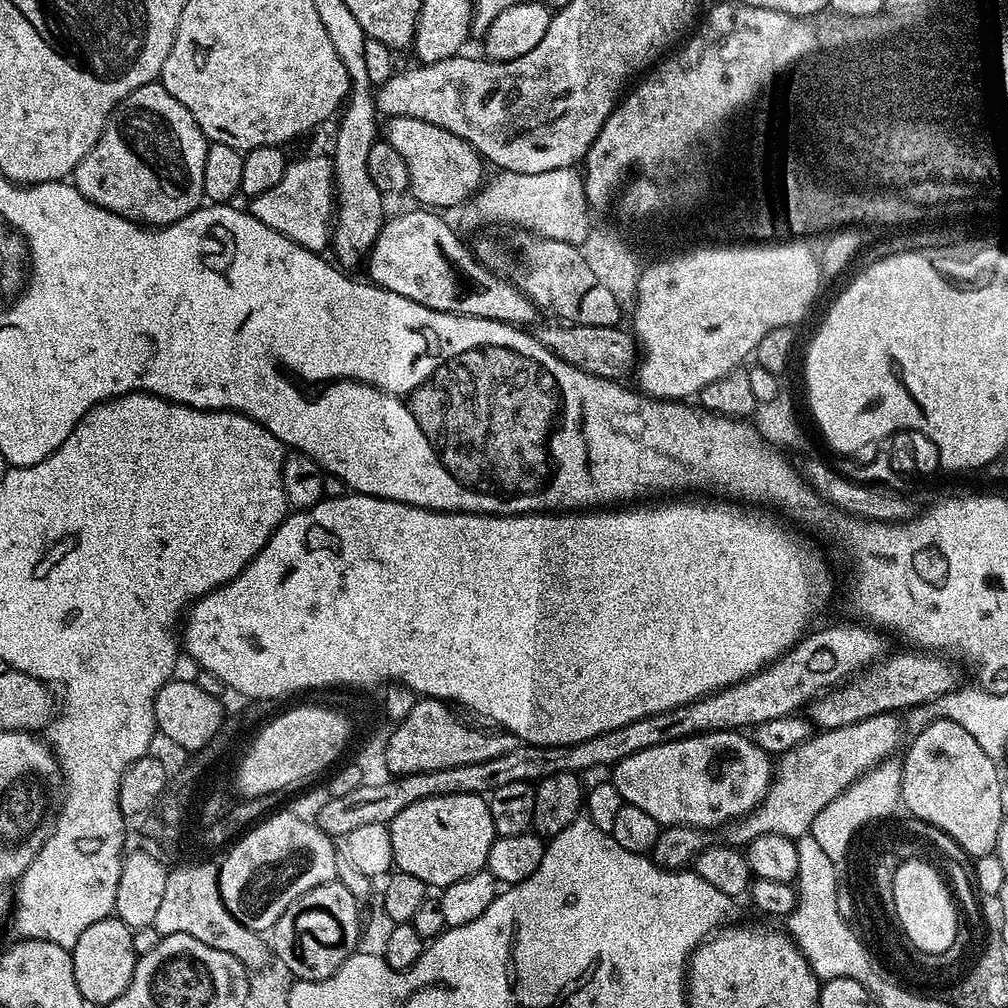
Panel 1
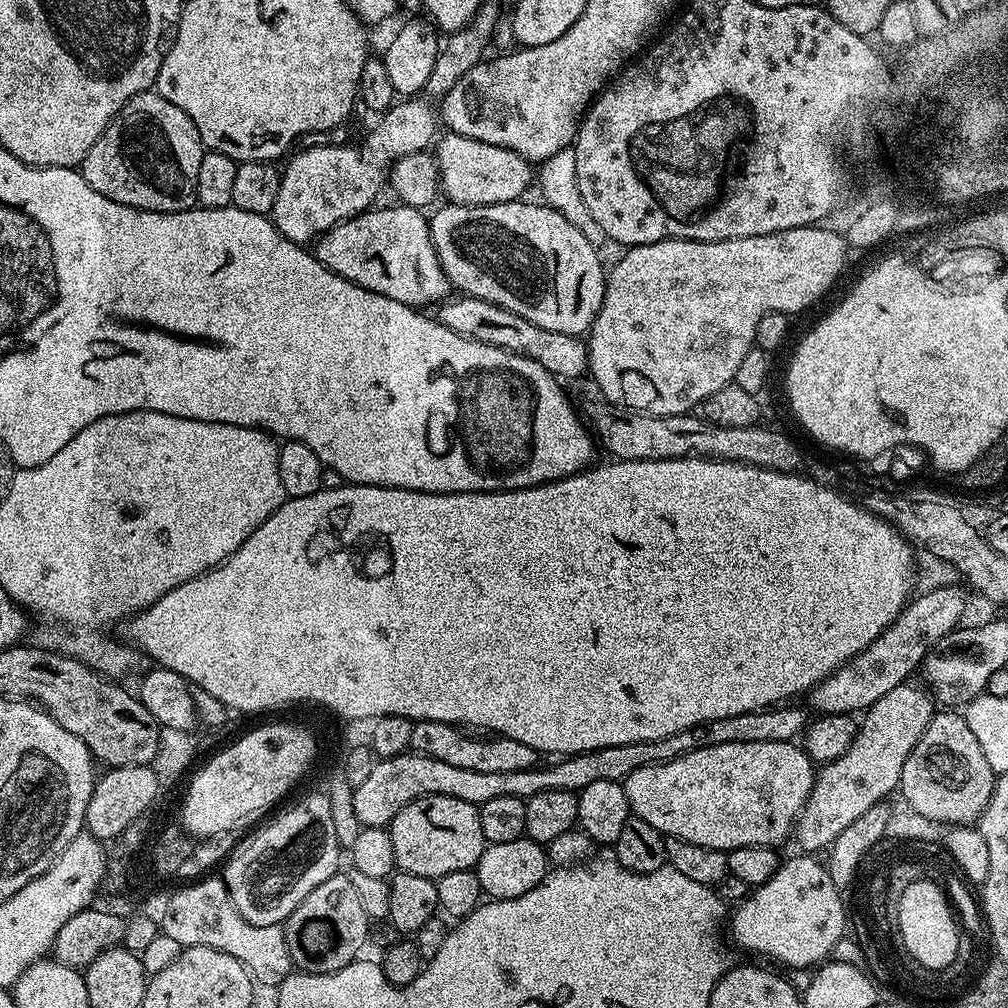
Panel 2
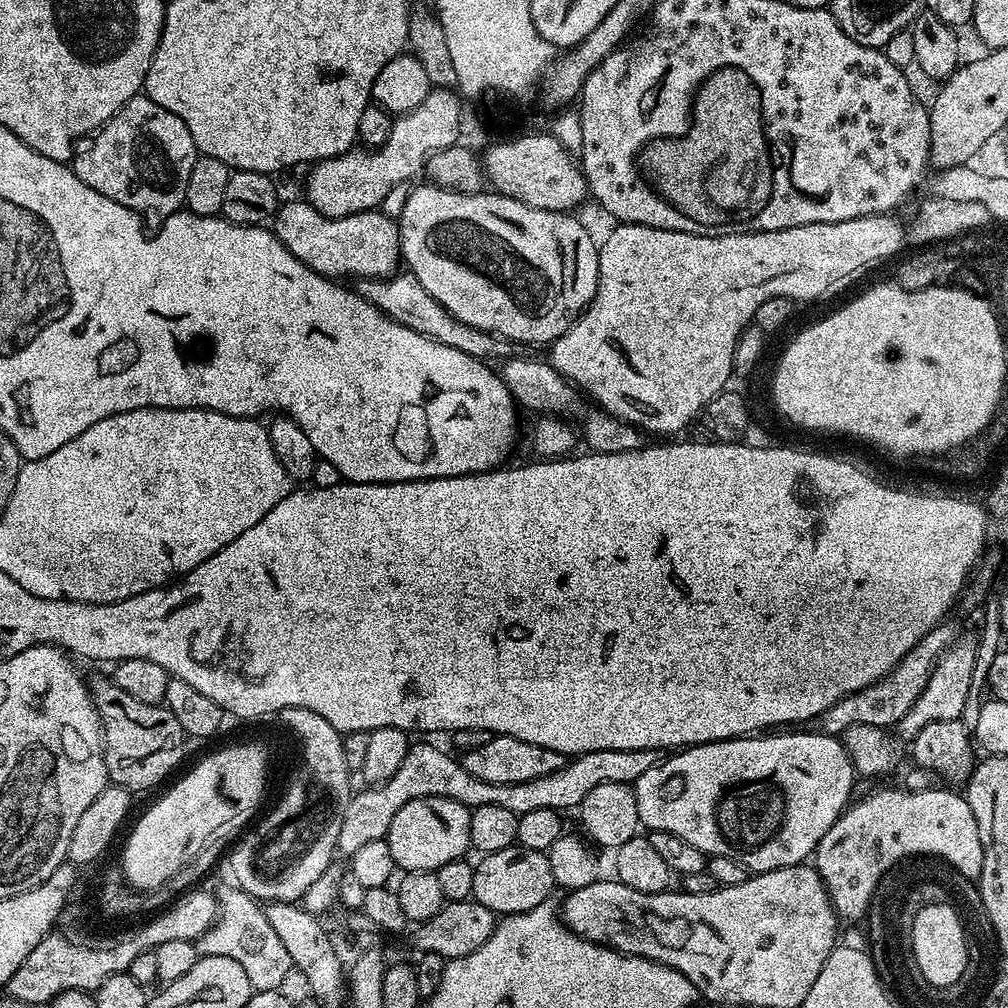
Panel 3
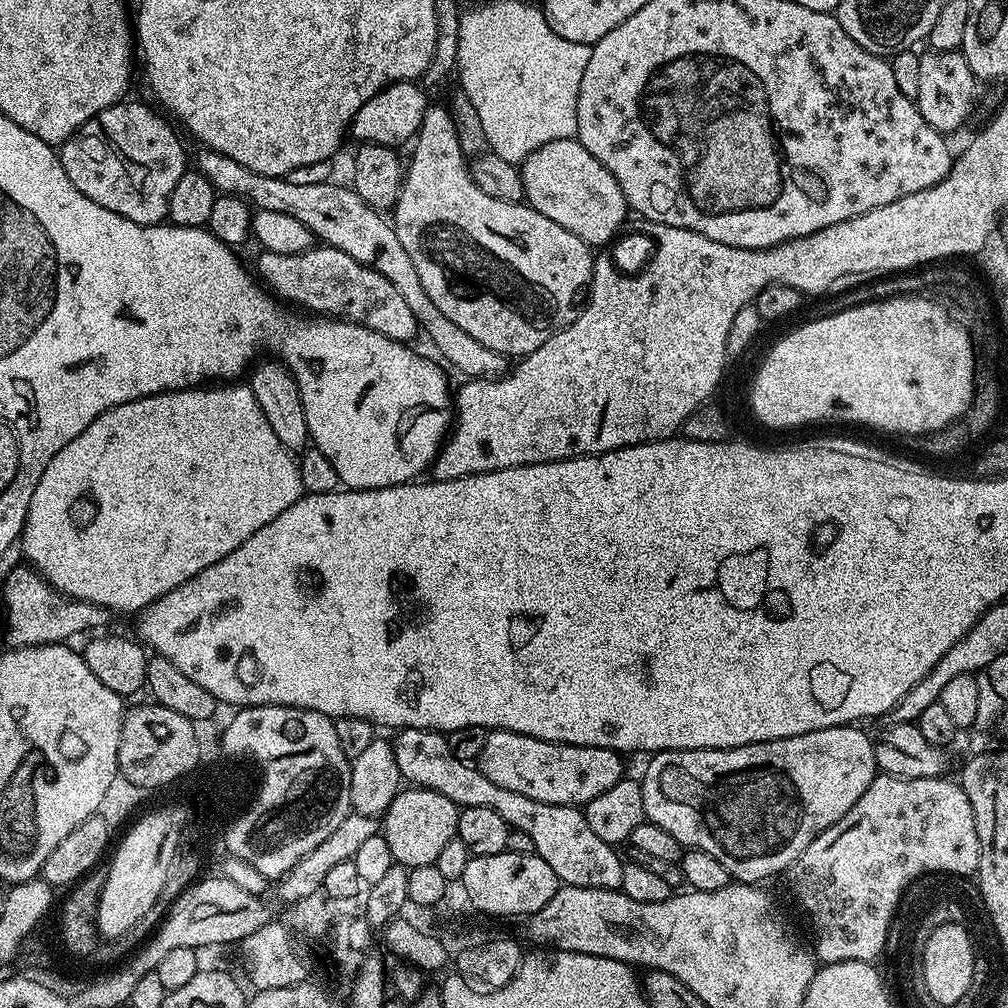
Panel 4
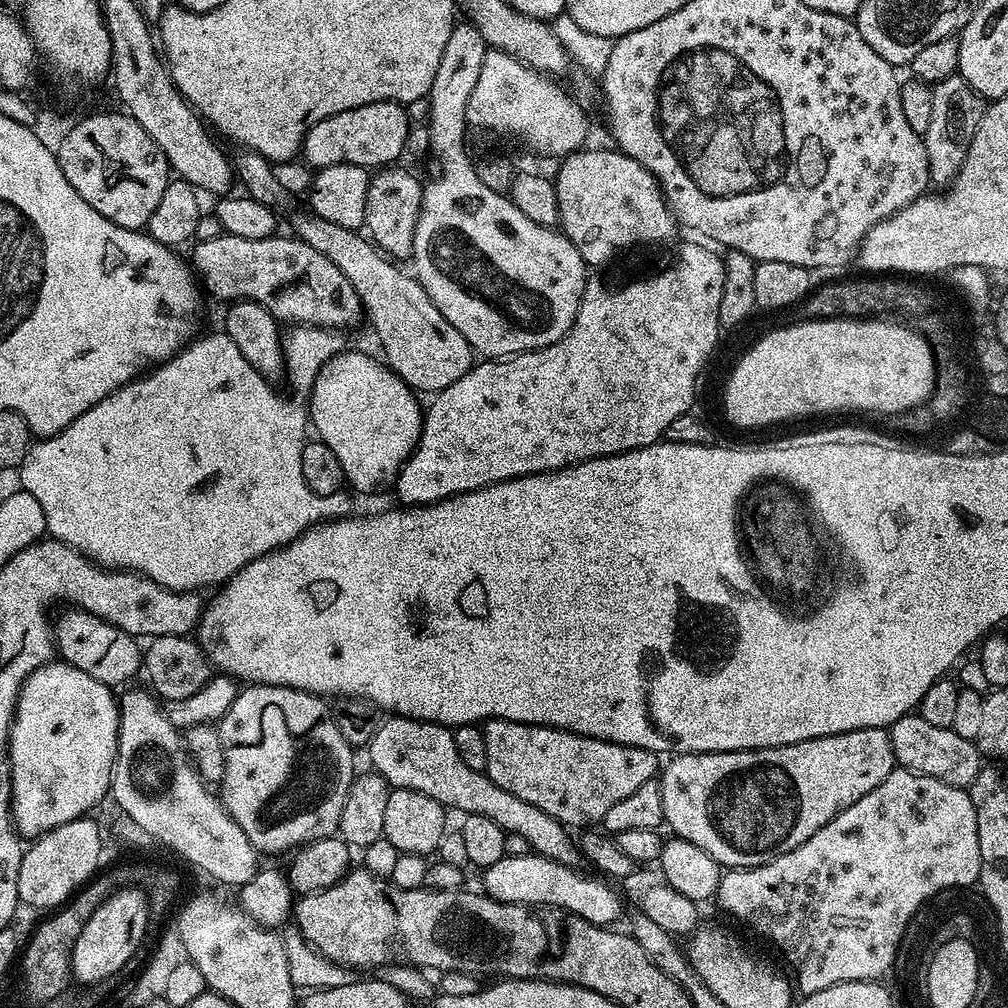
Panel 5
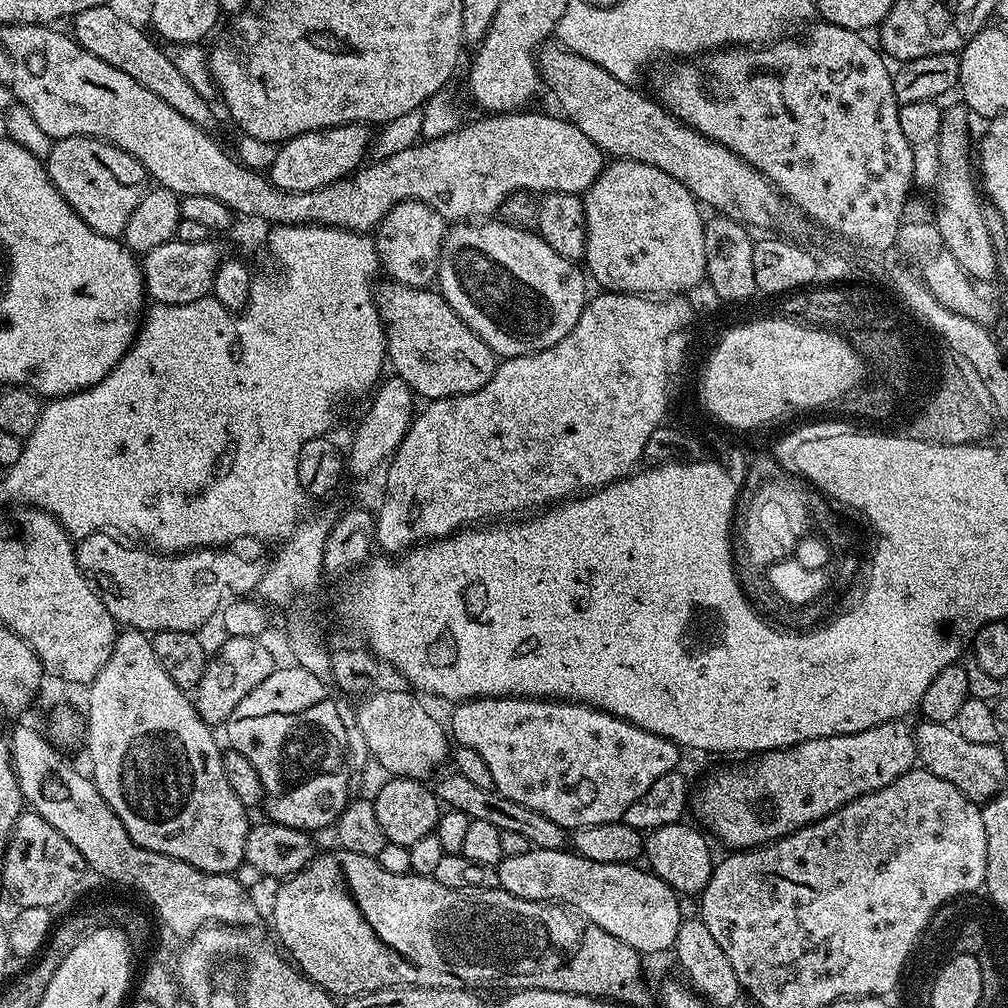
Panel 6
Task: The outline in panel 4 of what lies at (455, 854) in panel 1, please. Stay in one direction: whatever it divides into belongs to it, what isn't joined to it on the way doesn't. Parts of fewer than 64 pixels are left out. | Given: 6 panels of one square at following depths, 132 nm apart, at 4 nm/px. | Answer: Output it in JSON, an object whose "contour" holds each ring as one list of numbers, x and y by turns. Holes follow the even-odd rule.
{"contour":[[405,787,382,817,382,835,390,845,393,861,407,869,436,863,446,842,456,839,459,817,460,808,450,798,428,788]]}

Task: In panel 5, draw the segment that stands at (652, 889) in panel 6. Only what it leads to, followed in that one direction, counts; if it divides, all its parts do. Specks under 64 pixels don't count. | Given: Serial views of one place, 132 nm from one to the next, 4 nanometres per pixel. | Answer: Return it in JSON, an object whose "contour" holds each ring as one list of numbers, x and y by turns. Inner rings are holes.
{"contour":[[505,854,494,866,483,869,483,891,504,902,515,904,546,904,550,908,565,908,575,916,586,918,592,924,615,925,620,916,620,896,609,881,595,875,583,876,571,864,560,864,550,857,537,854,510,856],[600,879,600,880,595,880],[608,883,608,884,607,884]]}

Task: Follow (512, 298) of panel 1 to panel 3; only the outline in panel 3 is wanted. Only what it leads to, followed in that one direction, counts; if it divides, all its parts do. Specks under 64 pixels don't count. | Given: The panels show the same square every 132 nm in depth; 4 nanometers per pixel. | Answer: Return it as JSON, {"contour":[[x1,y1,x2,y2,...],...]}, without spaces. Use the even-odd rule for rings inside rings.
{"contour":[[304,198,299,200,285,199,277,207,274,219,271,221,271,231,275,232,278,242,298,258,310,270,314,270,319,276,329,278,344,278,340,276,352,276,362,280,384,280,387,276,396,275,402,264,400,255,400,225,395,219,383,216,380,210,352,213,344,217,323,216,314,205,309,204]]}

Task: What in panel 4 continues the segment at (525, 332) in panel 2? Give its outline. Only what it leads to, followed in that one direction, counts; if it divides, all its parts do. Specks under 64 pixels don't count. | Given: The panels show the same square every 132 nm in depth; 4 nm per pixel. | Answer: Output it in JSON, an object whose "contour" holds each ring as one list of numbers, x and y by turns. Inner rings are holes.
{"contour":[[313,246,298,254,274,254,261,251,259,255,256,268,254,267,255,275,262,281,264,287,285,305,295,306,308,314,361,324,391,340,412,342,416,332,418,336,418,325,414,313,410,310,410,305,402,298,401,291,390,282,390,278,382,278,382,274,375,272,369,265,350,258,350,254,337,248]]}

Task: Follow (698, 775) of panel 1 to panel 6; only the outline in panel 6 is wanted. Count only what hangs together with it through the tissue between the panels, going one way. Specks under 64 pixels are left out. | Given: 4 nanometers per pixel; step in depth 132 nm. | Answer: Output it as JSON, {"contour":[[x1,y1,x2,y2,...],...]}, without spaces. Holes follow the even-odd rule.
{"contour":[[897,718,861,732,850,732,846,736,819,736,816,740,806,740,791,748,757,755,749,759,752,760,749,764,740,764,737,768,720,768,705,778,704,785,697,792,695,789,694,808,696,804,696,812,701,820,699,823,713,837,716,835,728,850,763,848,765,844,772,844,775,840,805,828,815,820,837,812,859,796,877,792,902,774,913,771,918,760,916,733,911,727,907,728,904,722]]}

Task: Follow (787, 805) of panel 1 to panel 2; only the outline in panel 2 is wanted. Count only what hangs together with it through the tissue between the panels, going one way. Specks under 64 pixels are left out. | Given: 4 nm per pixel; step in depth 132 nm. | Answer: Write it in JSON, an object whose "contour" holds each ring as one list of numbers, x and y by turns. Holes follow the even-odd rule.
{"contour":[[905,682,894,686,890,694,882,694,878,702,874,702,866,710,862,723,859,725,854,742,842,758,823,765,817,771,816,781,812,787,812,793,807,802,804,803,800,816,796,819,794,829,794,840,800,843,799,851,804,854,820,854,820,851,831,849,832,844,852,822,855,822,866,813,866,810,880,801,887,801,900,786,902,778,902,766,906,766,906,758,910,758,910,750,918,746,918,738,930,726,934,715,934,697,927,687]]}

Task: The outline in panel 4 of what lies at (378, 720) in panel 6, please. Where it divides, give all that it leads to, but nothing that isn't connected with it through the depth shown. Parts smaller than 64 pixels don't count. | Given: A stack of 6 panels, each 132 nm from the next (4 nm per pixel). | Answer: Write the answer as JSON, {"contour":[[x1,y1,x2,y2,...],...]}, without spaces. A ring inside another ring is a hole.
{"contour":[[422,728,401,729,393,741,395,757,397,759,401,777,411,785,432,789,457,804,459,807,486,806,501,814,511,829,528,834,535,846,535,855,542,857,543,861,554,871,563,885,582,886,588,889,614,889,618,890,622,882,622,870,625,863,620,860,619,852,613,845,602,841,598,834,587,825,586,816,581,807,577,805,558,806,554,803,536,802,517,794,512,790,505,790,485,777,479,767,469,765,450,754,447,737,443,733,432,732]]}

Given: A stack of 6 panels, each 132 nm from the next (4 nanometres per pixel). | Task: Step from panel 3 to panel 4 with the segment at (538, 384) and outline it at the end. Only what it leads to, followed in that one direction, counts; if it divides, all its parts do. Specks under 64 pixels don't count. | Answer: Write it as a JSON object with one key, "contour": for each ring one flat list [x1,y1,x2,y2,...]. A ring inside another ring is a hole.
{"contour":[[205,148,197,154,195,167,215,186,217,193,240,196,256,210,278,210,278,214,290,214,290,218,298,218,302,226,309,228,317,241,350,254,350,258,382,274,382,278,390,278,410,305,423,335,425,332,432,339,433,346,444,355,443,363,453,364,461,372,461,377,487,380,509,371,509,357,498,350,490,350,490,346,482,346,478,338,470,338,462,326,454,326,454,322,450,322,450,318,430,302,430,294,426,294,426,286,422,286,422,278,418,278,418,269,414,267,410,254,406,254,402,242,398,242,395,227,389,221,387,224,385,217,376,209,362,202,355,188,337,182,296,186,283,176,263,176,254,170,246,170,246,166,234,162,234,158,226,158,226,154]]}

